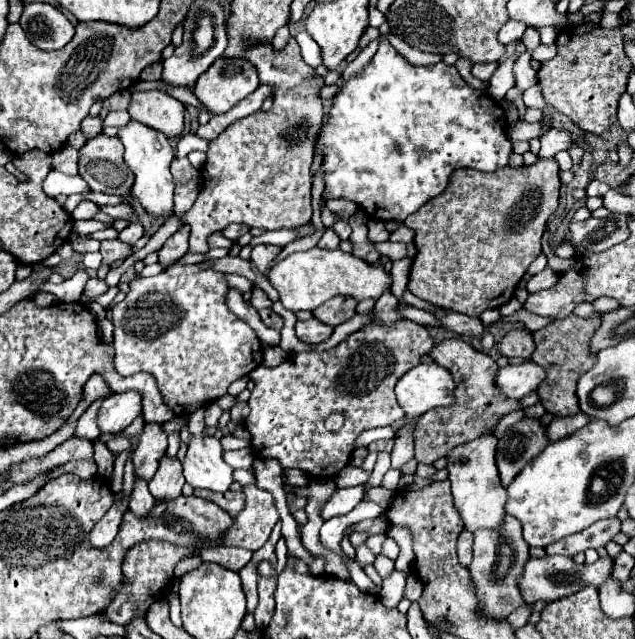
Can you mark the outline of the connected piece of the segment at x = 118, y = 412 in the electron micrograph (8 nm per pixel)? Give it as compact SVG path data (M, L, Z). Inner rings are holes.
M123 391L123 393L115 393L107 399L103 399L101 409L99 409L99 429L103 433L119 433L121 429L129 427L133 423L133 419L141 413L141 401L143 395L139 391Z

